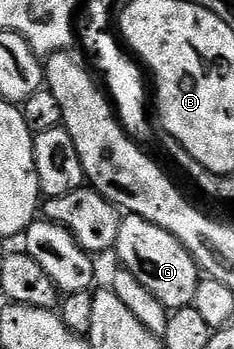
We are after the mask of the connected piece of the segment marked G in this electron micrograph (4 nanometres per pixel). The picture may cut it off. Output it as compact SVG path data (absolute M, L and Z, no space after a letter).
M124 214L121 221L121 233L117 233L113 251L114 254L119 254L119 259L123 262L120 263L122 270L133 273L133 277L137 277L137 281L141 281L141 285L145 285L145 289L149 289L149 293L153 293L153 297L157 297L157 301L161 301L161 305L165 305L168 312L180 311L182 307L194 304L197 297L197 285L201 278L199 265L189 253L189 249L185 249L185 245L177 241L177 237L173 237L173 233L145 221L145 217Z

